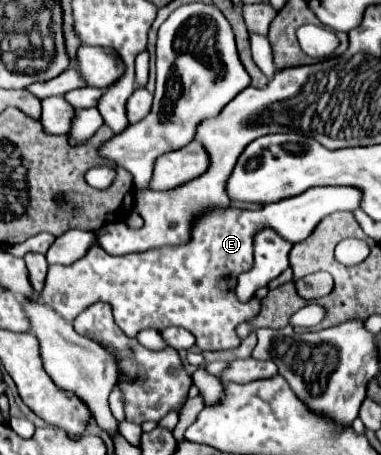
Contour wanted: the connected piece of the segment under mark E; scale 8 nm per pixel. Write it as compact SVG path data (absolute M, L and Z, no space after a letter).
M327 186L327 188L307 190L305 194L285 198L281 202L265 204L263 208L257 208L257 210L241 210L233 206L209 208L195 216L193 226L191 226L191 240L187 244L161 246L161 248L151 248L141 254L125 254L125 256L111 256L101 246L95 244L87 250L87 254L81 260L77 260L71 266L65 266L65 268L49 266L41 298L67 322L73 322L87 306L95 302L107 302L113 306L117 326L129 338L135 338L145 328L155 328L161 332L169 326L179 326L179 328L187 328L197 338L197 346L201 350L237 348L241 344L241 338L237 336L235 328L241 322L255 318L261 310L259 298L251 298L249 302L239 302L235 294L237 276L251 270L253 266L253 236L265 228L271 228L293 244L303 242L313 232L313 228L317 226L321 218L339 210L355 210L359 208L357 202L361 202L361 194L357 194L357 190L349 186Z

